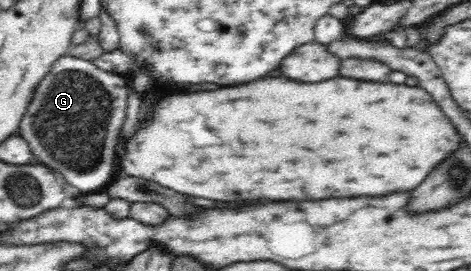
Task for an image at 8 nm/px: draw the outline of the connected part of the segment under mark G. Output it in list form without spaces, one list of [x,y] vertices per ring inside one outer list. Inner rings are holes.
[[[62,56],[38,84],[20,132],[42,164],[60,170],[72,186],[84,192],[98,190],[116,170],[116,146],[129,94],[125,75],[104,72],[92,61]]]

